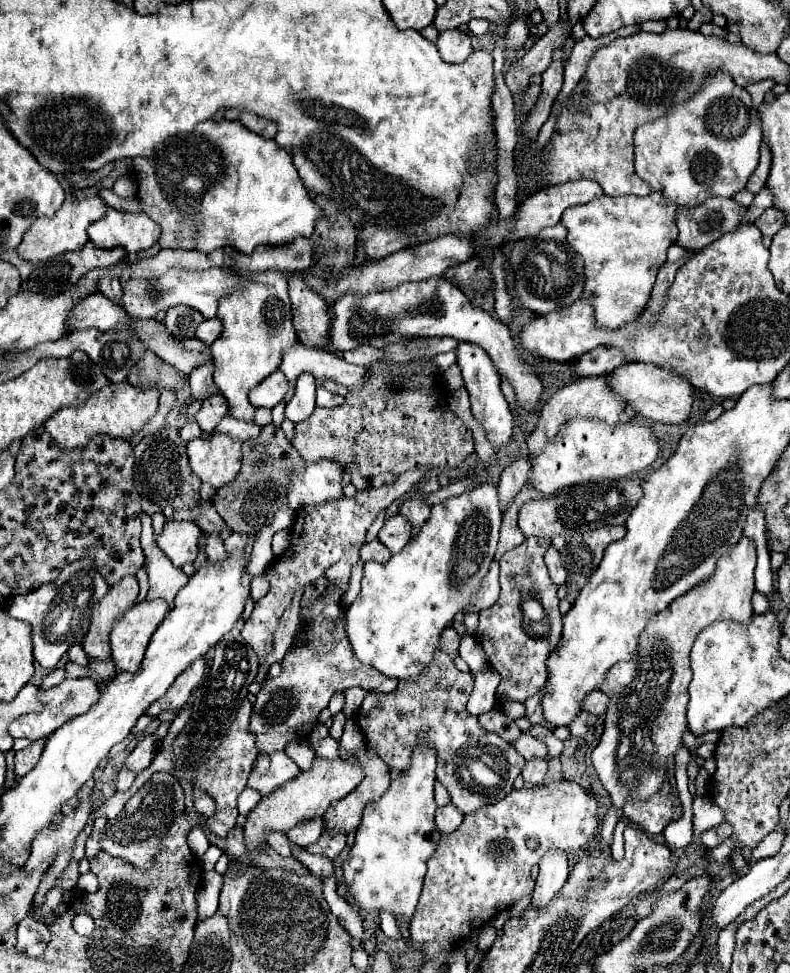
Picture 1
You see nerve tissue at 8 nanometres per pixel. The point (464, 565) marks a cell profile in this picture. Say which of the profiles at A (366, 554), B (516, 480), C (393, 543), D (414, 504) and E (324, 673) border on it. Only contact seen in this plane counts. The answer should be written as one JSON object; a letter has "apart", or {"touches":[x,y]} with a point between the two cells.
{"A":{"touches":[379,561]},"B":{"touches":[498,499]},"C":{"touches":[403,547]},"D":{"touches":[428,516]},"E":{"touches":[357,656]}}

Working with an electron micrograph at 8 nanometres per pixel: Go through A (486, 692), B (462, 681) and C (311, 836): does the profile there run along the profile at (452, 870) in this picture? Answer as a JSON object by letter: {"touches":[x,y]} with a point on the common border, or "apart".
{"A":"apart","B":{"touches":[489,803]},"C":"apart"}

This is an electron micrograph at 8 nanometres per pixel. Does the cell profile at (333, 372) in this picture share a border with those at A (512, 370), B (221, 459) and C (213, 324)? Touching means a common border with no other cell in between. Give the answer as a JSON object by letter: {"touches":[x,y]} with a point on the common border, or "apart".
{"A":{"touches":[333,350]},"B":"apart","C":"apart"}

